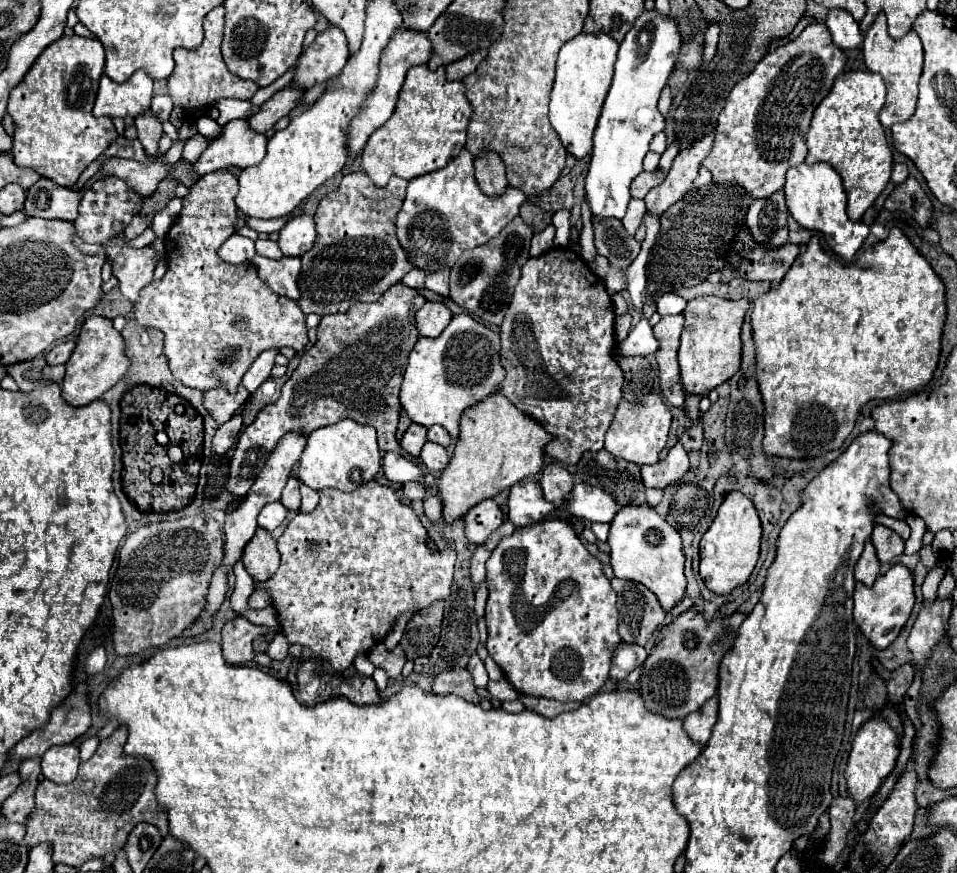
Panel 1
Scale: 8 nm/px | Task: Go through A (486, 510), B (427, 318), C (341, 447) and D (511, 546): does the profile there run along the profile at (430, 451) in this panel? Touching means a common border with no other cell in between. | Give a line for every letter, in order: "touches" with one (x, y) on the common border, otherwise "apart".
A: apart
B: apart
C: apart
D: apart

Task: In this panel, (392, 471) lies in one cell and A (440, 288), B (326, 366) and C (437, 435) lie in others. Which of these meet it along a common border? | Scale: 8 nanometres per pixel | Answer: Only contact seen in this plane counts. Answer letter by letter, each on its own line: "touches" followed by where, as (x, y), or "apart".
A: apart
B: touches (403, 457)
C: apart

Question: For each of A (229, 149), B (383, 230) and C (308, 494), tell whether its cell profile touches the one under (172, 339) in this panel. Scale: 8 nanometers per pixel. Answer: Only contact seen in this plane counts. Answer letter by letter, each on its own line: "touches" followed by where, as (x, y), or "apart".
A: touches (213, 170)
B: touches (300, 309)
C: apart

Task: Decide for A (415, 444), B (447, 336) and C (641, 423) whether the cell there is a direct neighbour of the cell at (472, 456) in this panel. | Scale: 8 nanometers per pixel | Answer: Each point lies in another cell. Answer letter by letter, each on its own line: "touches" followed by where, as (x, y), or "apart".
A: apart
B: touches (471, 406)
C: apart

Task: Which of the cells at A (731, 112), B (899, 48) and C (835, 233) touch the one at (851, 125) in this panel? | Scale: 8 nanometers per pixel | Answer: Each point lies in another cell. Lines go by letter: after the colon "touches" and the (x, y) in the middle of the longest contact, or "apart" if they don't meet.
A: touches (814, 111)
B: touches (885, 92)
C: touches (842, 186)

